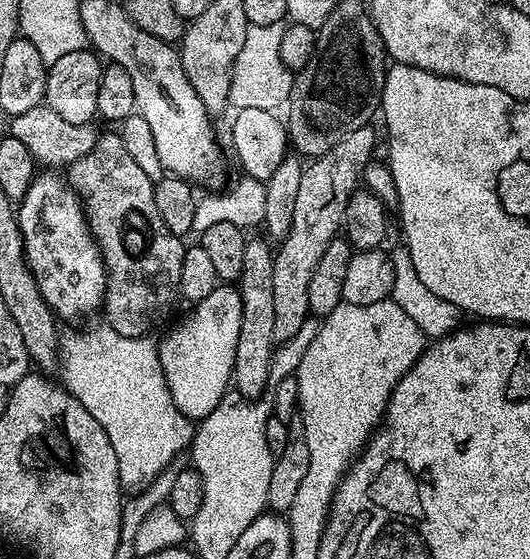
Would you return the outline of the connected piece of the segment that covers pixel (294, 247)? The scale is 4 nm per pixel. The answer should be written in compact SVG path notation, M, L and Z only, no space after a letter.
M365 124L345 135L329 151L325 151L325 155L314 158L303 170L293 210L293 227L274 250L273 335L276 342L288 341L309 320L309 279L313 279L313 271L317 269L317 263L321 263L325 247L340 236L345 207L360 184L363 168L371 161L371 152L375 149L375 133L371 128L370 124Z

